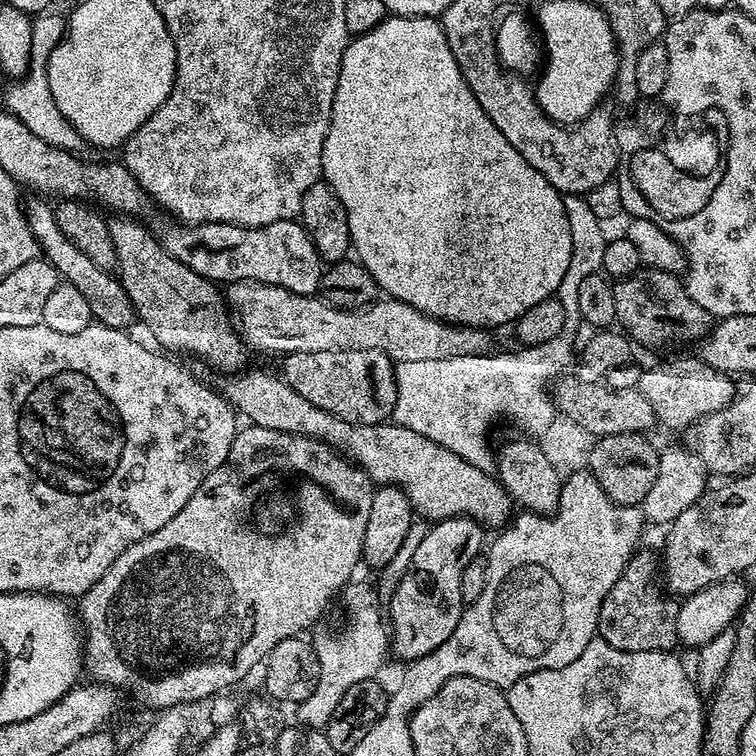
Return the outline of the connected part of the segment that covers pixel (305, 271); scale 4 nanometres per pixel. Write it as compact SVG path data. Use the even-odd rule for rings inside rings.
M296 220L270 222L261 228L244 228L241 224L189 224L160 232L158 239L165 250L181 260L190 270L213 282L253 280L259 284L277 284L303 296L317 295L322 261L312 237Z

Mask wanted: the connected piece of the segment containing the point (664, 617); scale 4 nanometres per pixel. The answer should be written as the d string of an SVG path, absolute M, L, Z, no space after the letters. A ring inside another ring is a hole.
M637 551L599 608L599 639L628 653L671 651L677 645L679 603L661 588L657 578L657 555Z

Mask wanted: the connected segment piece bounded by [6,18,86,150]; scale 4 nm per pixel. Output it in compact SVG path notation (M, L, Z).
M36 18L32 20L31 67L23 79L12 84L14 86L8 92L6 108L7 111L17 116L22 123L30 126L30 130L34 134L38 134L38 138L50 142L55 148L80 150L80 147L85 147L85 140L80 137L78 130L74 130L72 123L61 114L54 98L48 93L48 54L53 36L51 30L44 28L44 24L40 20L43 19Z

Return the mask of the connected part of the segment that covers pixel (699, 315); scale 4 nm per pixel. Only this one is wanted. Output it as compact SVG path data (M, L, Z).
M644 266L632 276L617 279L612 289L616 324L637 345L664 348L667 344L688 344L691 340L700 342L714 327L712 315L690 298L685 281L677 273Z

